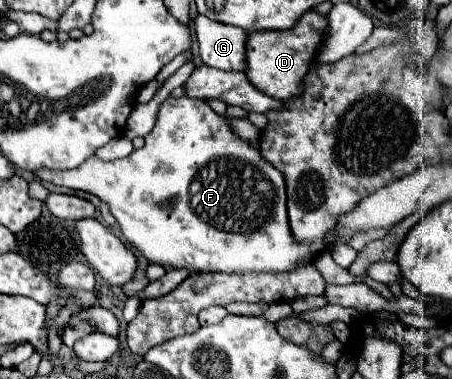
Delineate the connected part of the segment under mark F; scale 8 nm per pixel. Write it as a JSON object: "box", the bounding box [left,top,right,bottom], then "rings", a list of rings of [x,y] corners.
{"box":[36,96,308,272],"rings":[[[168,96],[158,112],[158,120],[154,130],[146,136],[146,144],[140,150],[134,150],[130,156],[120,158],[120,160],[112,160],[112,162],[104,162],[98,156],[90,156],[84,164],[80,164],[78,168],[72,170],[48,170],[42,168],[36,174],[40,180],[44,182],[52,182],[58,186],[66,186],[72,190],[82,190],[82,192],[90,192],[94,196],[98,196],[102,202],[106,202],[110,206],[110,214],[116,218],[122,234],[126,236],[128,244],[132,244],[136,250],[140,250],[152,264],[168,264],[172,268],[190,268],[194,272],[290,272],[294,268],[298,268],[298,264],[308,258],[308,244],[296,244],[292,240],[292,232],[288,226],[288,214],[286,214],[286,182],[284,182],[284,174],[280,170],[276,170],[272,164],[268,164],[260,150],[254,148],[250,142],[244,142],[240,136],[236,136],[228,124],[228,120],[224,116],[218,116],[204,100],[200,98],[172,98]]]}

